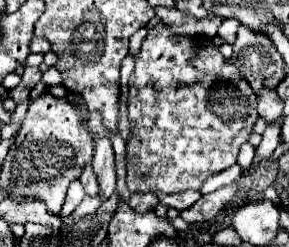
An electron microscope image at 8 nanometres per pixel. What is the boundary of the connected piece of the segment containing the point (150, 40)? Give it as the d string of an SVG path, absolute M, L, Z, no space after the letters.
M157 24L149 30L141 52L135 56L135 70L129 78L127 100L127 114L131 122L131 138L127 142L127 188L131 194L177 194L189 188L199 190L209 176L223 172L237 162L239 146L247 142L253 132L253 124L259 118L255 114L255 94L241 72L233 64L225 64L221 76L195 70L189 64L193 44L193 38L171 34L167 26Z

